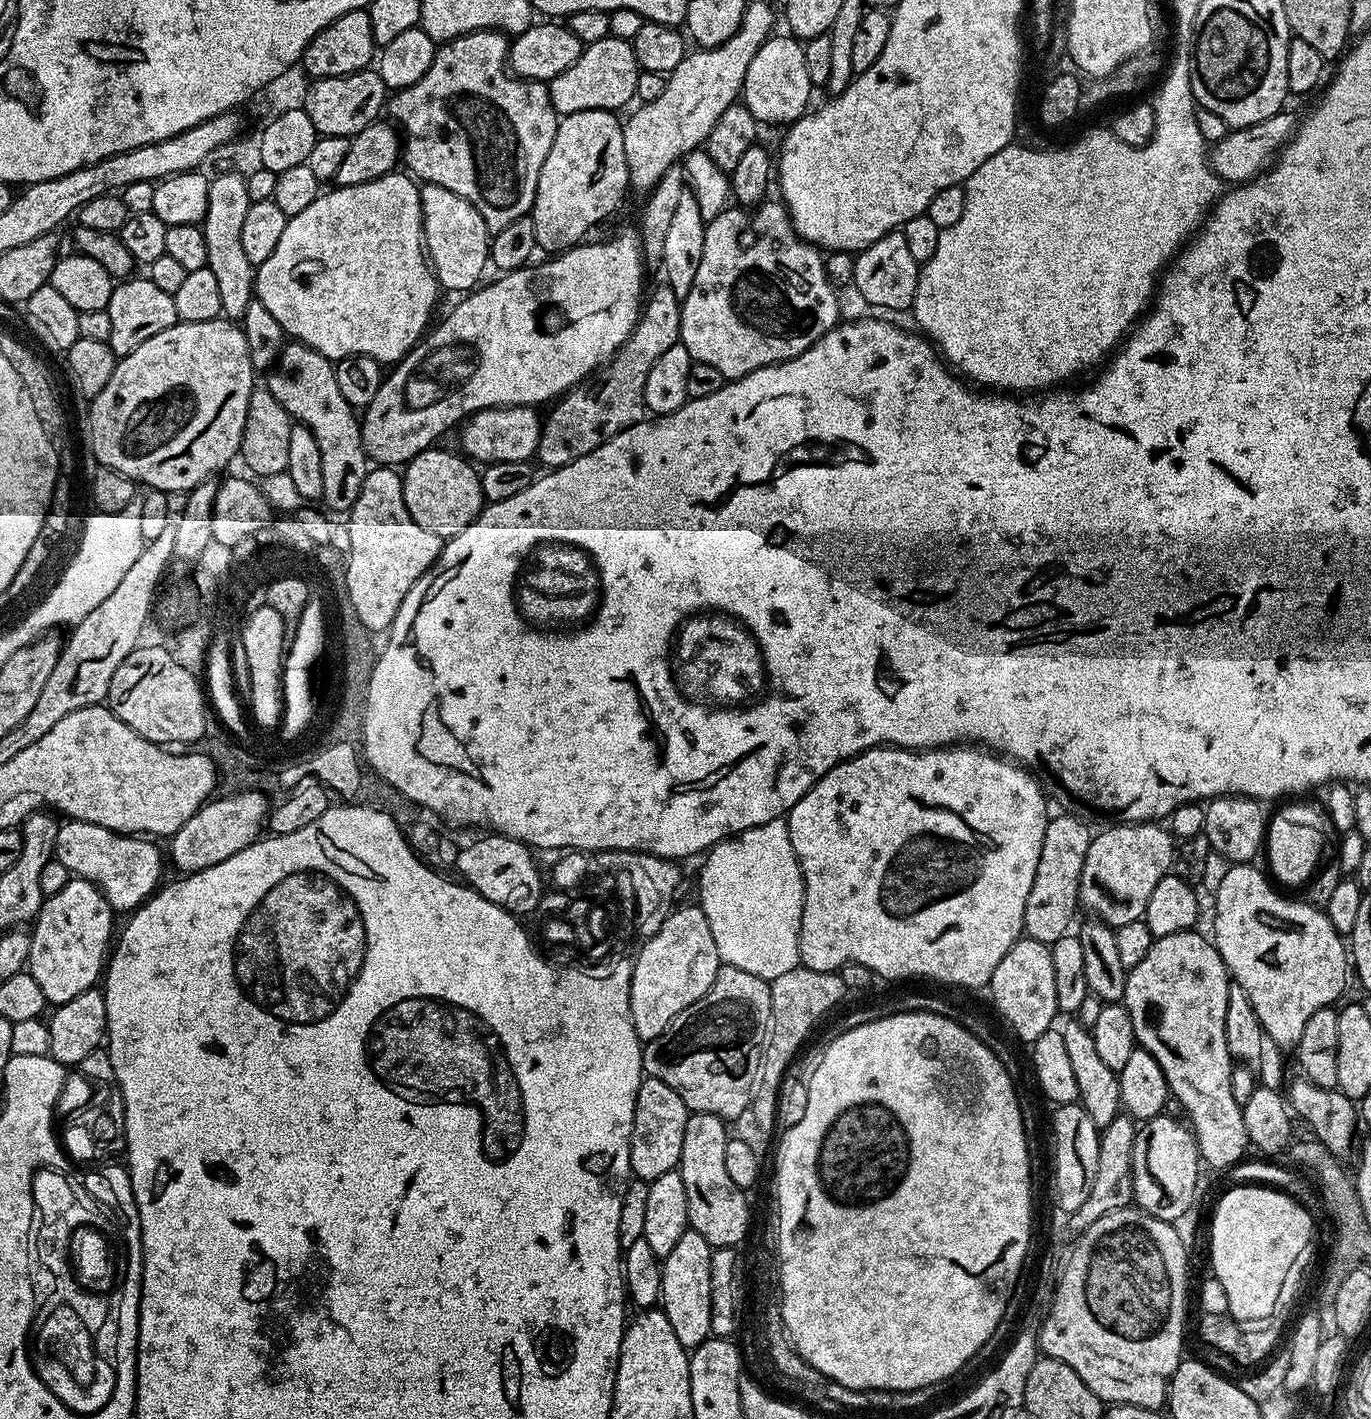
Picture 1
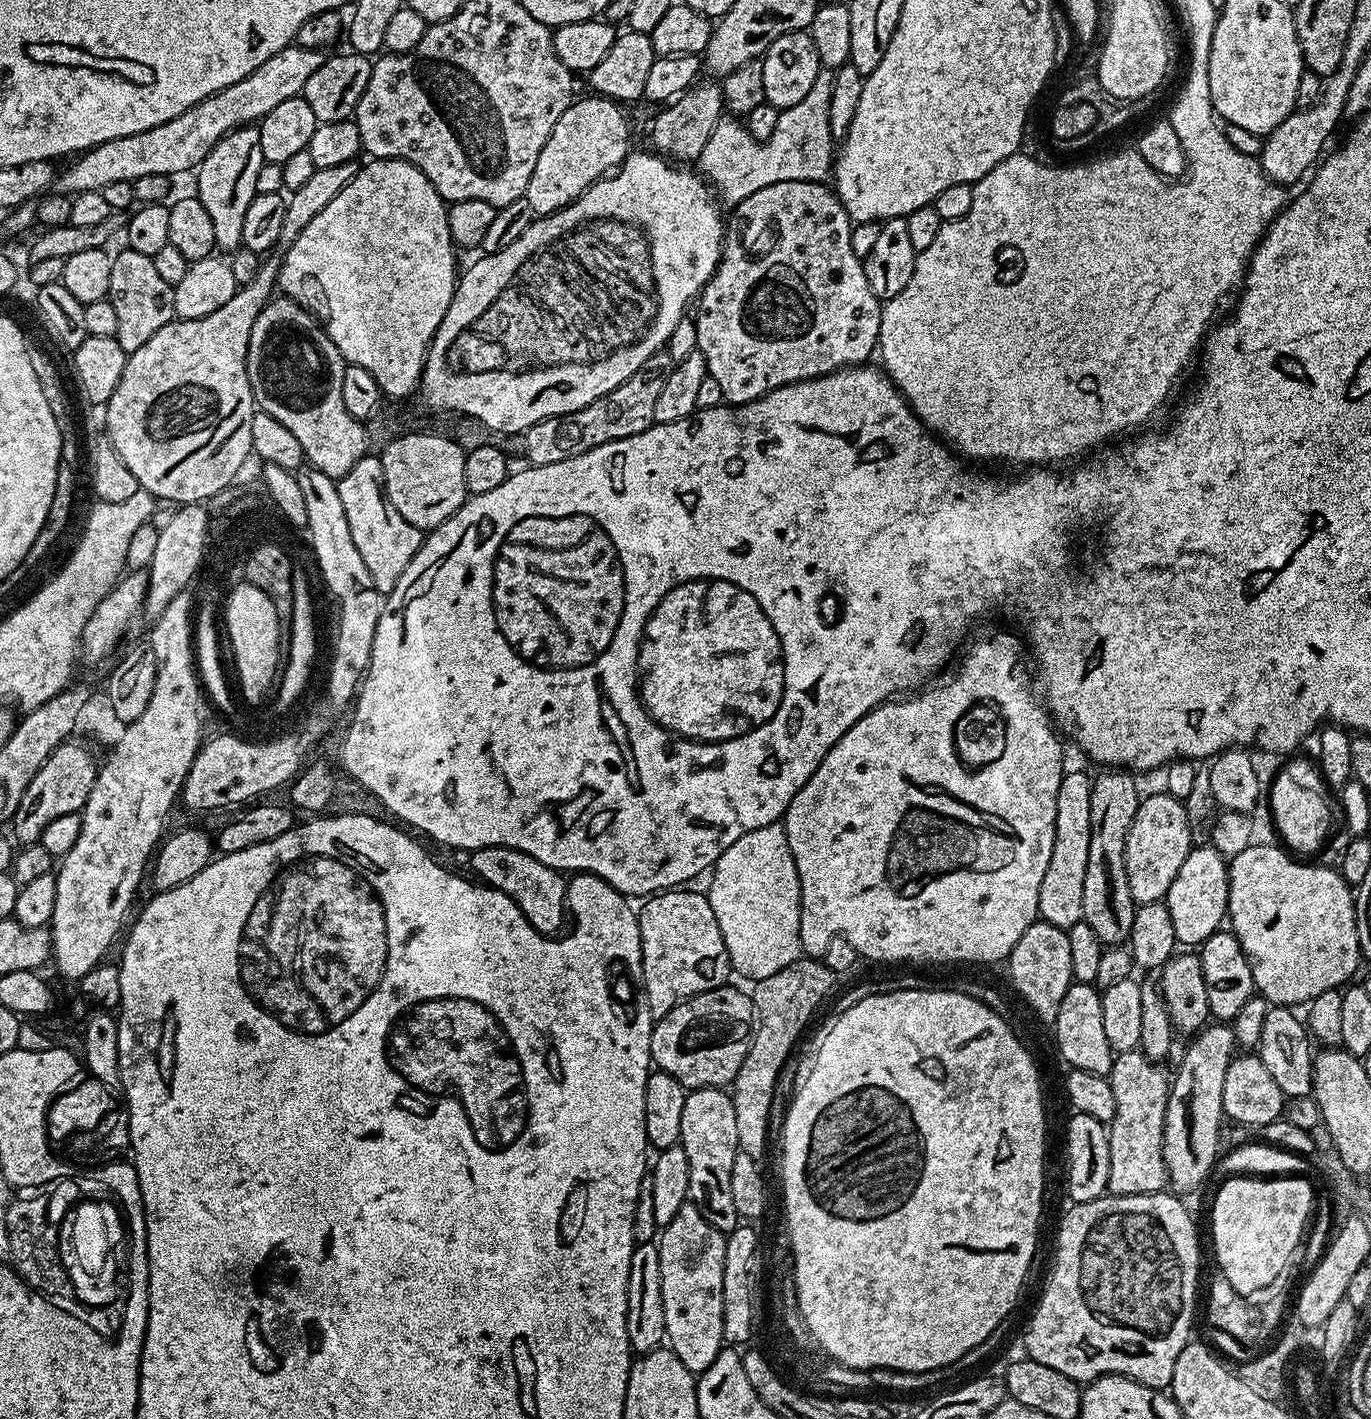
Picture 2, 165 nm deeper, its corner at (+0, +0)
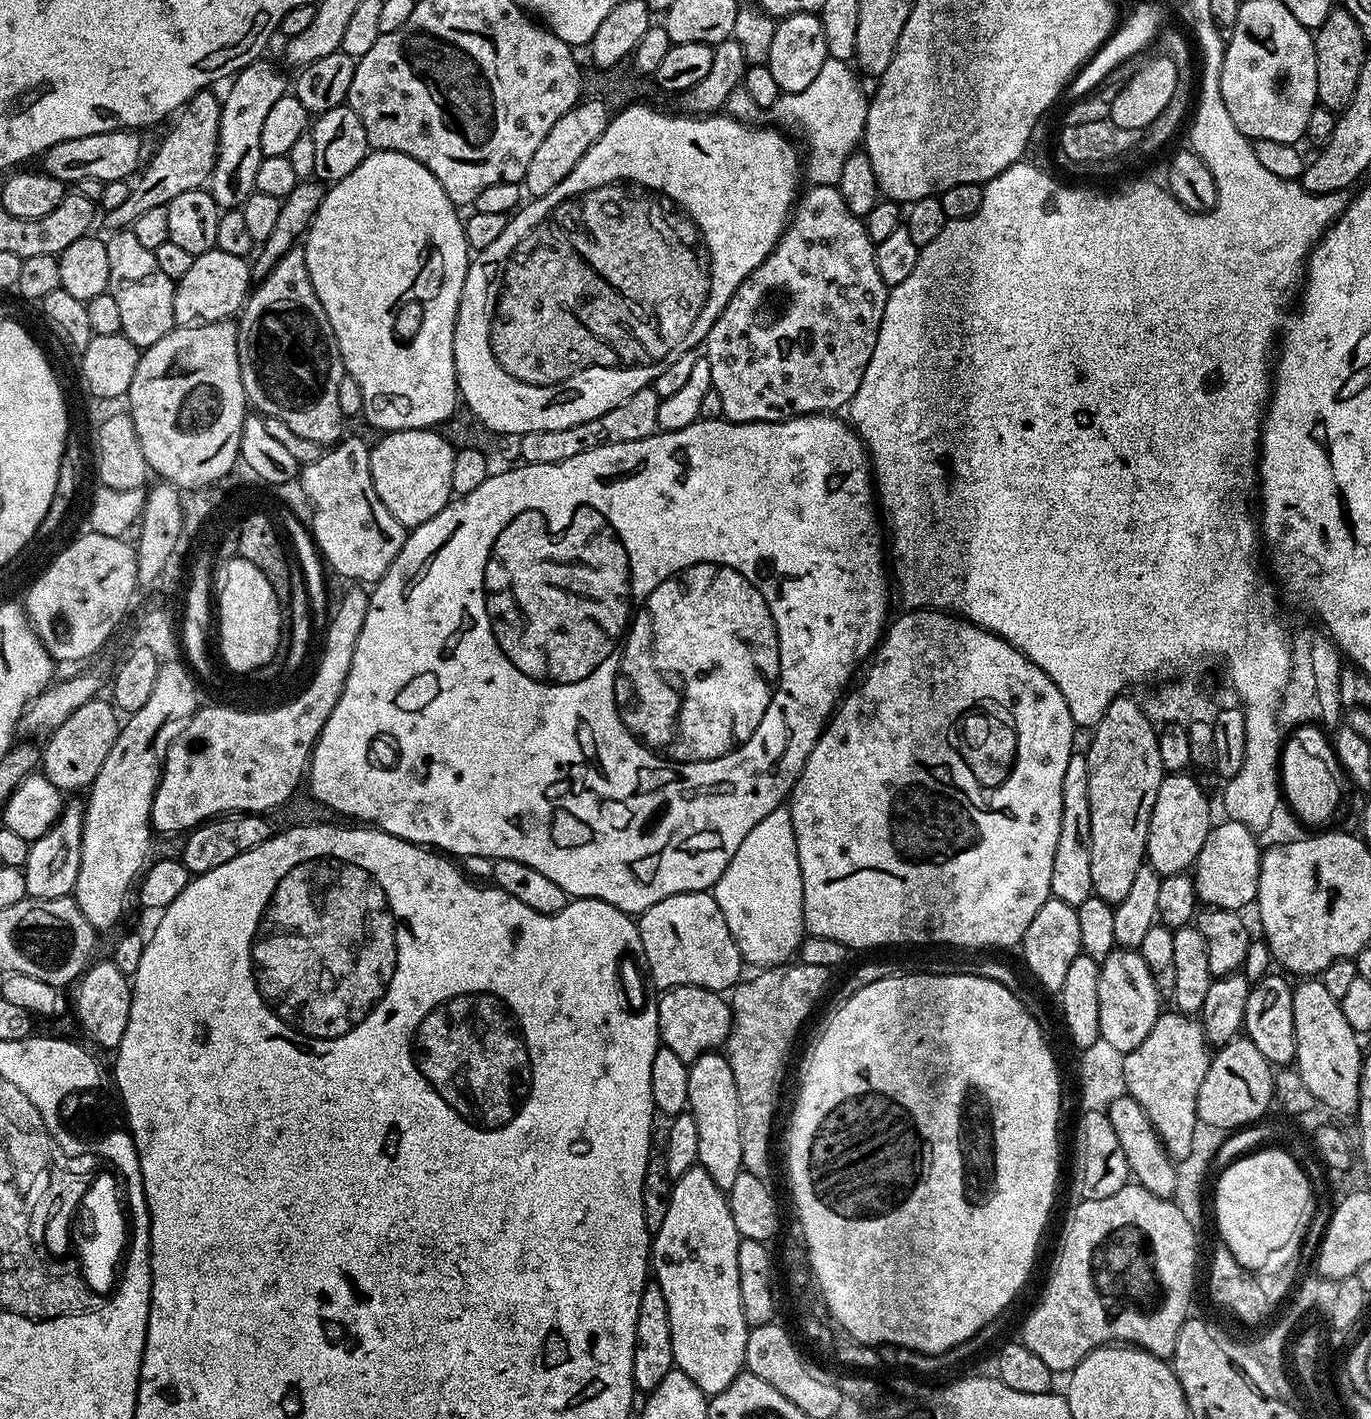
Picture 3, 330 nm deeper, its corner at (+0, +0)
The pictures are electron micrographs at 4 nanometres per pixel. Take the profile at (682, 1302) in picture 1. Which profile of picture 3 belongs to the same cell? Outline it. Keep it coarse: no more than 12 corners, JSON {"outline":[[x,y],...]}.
{"outline":[[674,1181],[650,1240],[673,1365],[709,1398],[750,1326],[725,1189]]}

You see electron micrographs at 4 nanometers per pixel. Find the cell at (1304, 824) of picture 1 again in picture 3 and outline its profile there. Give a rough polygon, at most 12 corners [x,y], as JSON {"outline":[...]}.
{"outline":[[1320,726],[1282,748],[1283,799],[1302,823],[1340,804],[1342,769]]}

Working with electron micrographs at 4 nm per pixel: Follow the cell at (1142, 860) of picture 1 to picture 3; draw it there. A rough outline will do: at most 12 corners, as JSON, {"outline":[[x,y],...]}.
{"outline":[[1165,775],[1146,863],[1188,872],[1214,827],[1195,775]]}

